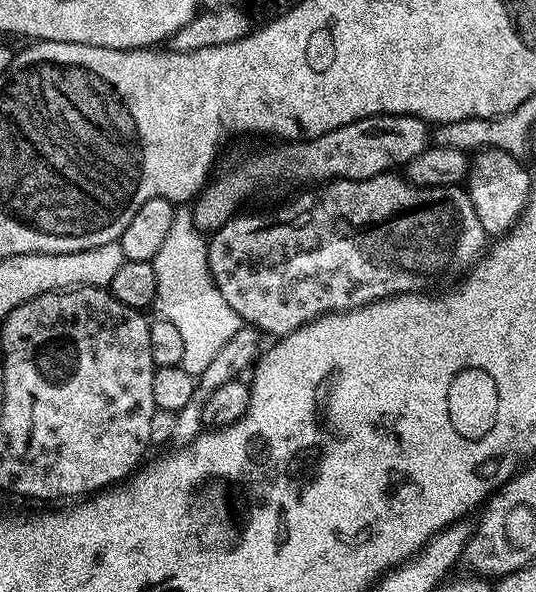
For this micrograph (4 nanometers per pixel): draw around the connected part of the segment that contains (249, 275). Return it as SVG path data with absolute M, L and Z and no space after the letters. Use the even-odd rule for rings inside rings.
M391 171L376 175L372 179L360 179L359 181L335 179L311 189L314 189L311 193L300 194L295 205L282 205L275 213L243 212L241 215L236 215L232 219L228 219L228 223L224 223L224 227L220 227L208 237L206 246L208 267L216 287L224 295L225 302L232 307L233 311L236 311L239 322L254 326L263 335L271 333L271 338L286 337L292 331L304 327L309 321L324 316L325 313L342 313L345 309L358 309L361 305L367 305L385 297L398 297L402 293L434 291L442 287L437 287L437 285L444 284L446 280L456 280L454 282L457 282L459 279L465 278L488 248L487 233L480 225L479 216L472 207L472 199L469 198L467 190L462 185L420 187L406 180L405 176Z

